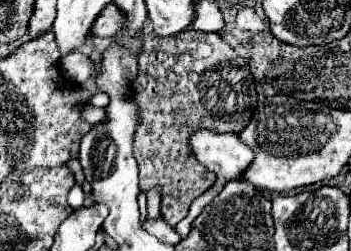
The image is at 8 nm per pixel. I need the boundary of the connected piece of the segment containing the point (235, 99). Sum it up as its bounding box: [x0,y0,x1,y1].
[131,27,257,225]

